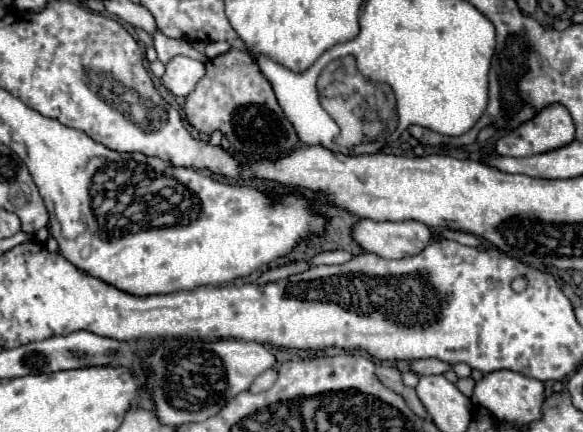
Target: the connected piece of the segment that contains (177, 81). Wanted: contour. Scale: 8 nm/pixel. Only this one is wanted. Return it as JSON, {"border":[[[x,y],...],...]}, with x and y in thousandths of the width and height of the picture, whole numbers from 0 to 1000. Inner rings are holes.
{"border":[[[304,127],[304,137],[293,137],[283,160],[286,164],[280,174],[280,192],[304,225],[324,220],[352,174],[348,146],[317,127]]]}

